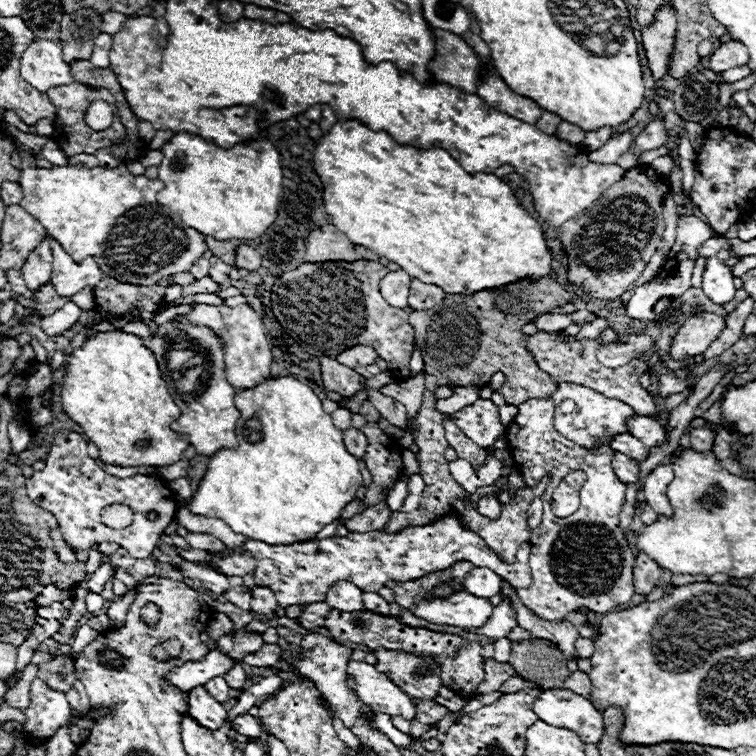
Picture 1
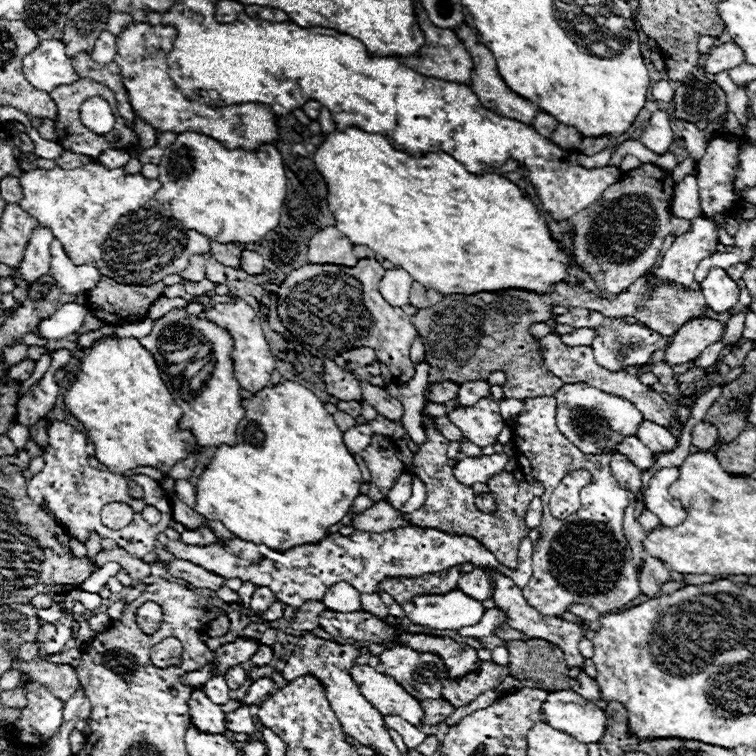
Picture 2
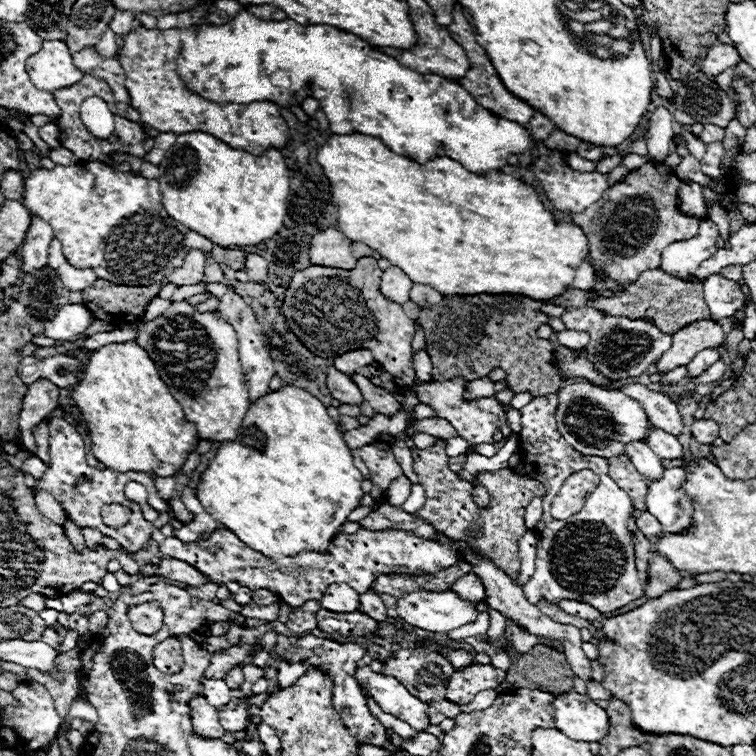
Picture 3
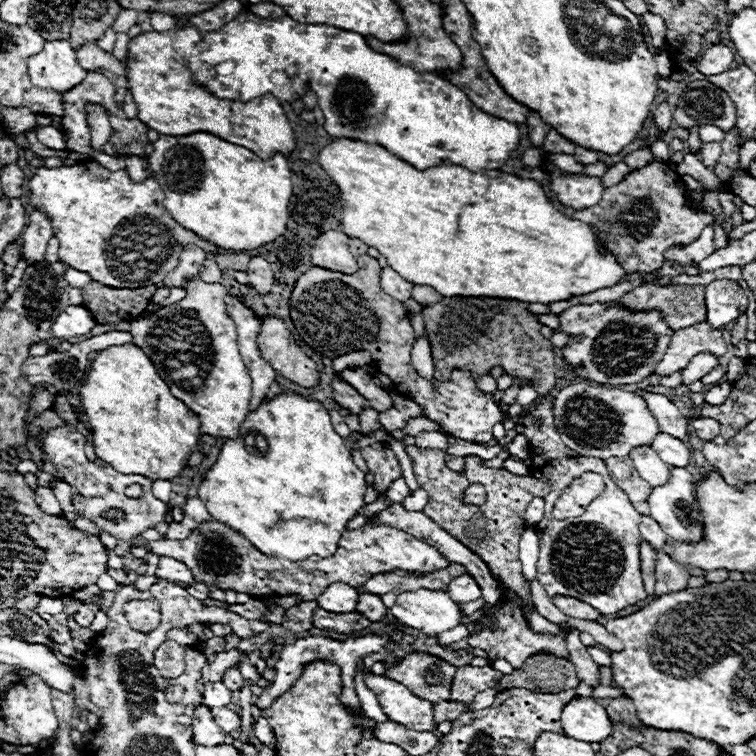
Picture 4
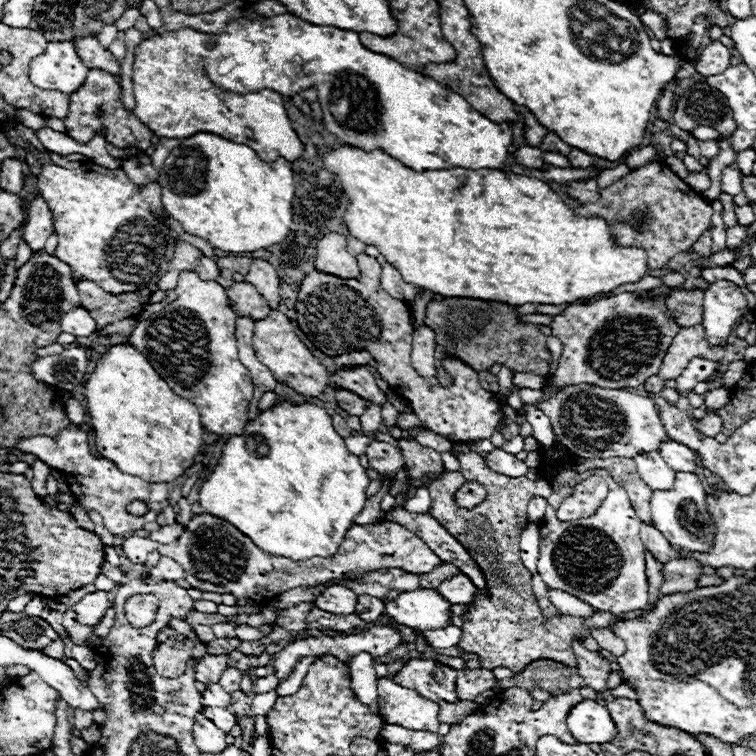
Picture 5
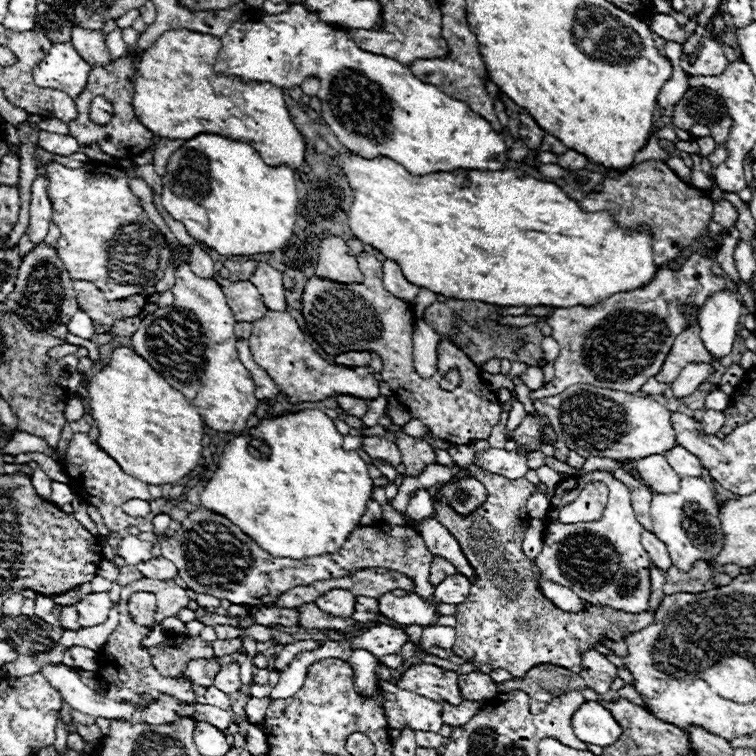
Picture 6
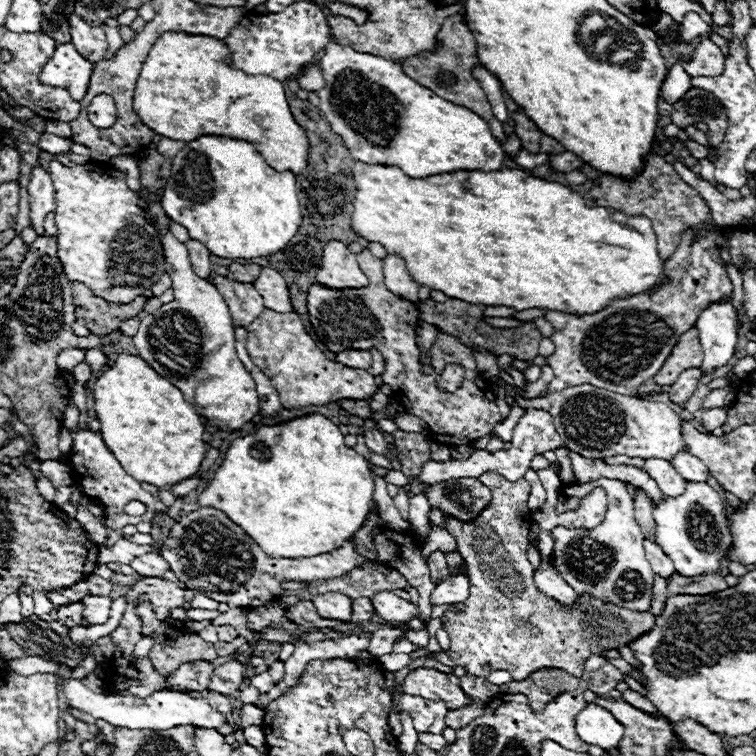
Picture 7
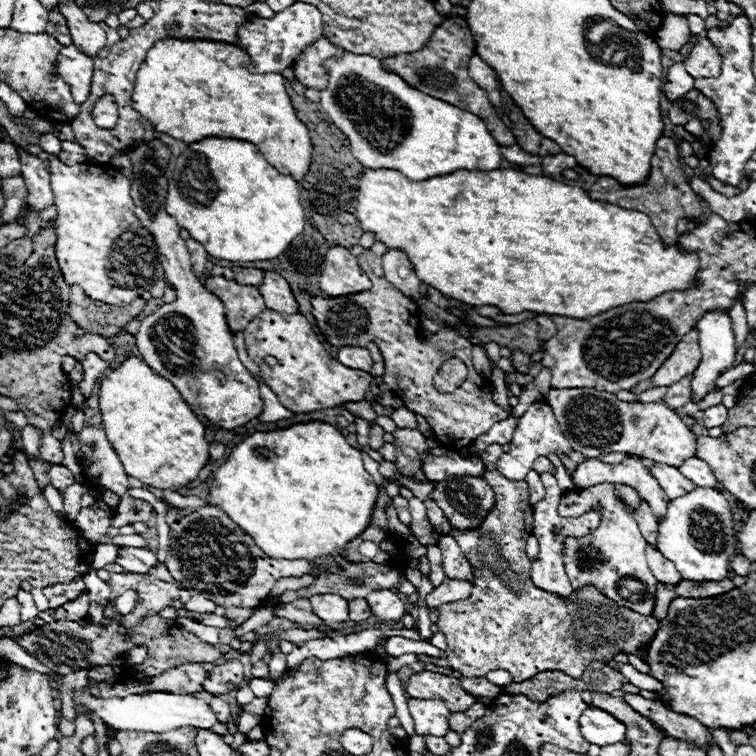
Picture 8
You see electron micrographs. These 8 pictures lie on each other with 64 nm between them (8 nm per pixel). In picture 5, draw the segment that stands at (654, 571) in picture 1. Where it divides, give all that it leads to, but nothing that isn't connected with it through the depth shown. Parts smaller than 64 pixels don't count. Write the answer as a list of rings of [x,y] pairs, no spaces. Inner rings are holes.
[[[670,558],[666,564],[662,564],[662,576],[664,582],[660,586],[662,594],[674,594],[674,592],[688,592],[698,588],[696,578],[700,576],[700,564],[694,560],[678,560]]]

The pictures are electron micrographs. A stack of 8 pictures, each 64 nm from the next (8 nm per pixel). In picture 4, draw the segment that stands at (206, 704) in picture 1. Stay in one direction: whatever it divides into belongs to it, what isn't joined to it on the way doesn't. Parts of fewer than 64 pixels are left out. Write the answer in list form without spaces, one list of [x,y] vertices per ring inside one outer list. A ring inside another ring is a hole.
[[[200,704],[196,706],[196,712],[194,712],[194,740],[198,744],[208,744],[208,746],[216,746],[216,744],[224,744],[224,732],[222,728],[216,724],[214,720],[214,714],[210,712],[208,706]]]

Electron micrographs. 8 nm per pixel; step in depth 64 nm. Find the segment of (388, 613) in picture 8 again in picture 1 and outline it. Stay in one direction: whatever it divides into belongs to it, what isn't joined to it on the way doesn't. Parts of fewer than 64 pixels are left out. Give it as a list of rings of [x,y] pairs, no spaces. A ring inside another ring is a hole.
[[[456,592],[448,598],[440,598],[440,600],[430,600],[430,602],[422,602],[418,608],[414,608],[414,614],[420,618],[426,618],[430,622],[436,624],[450,624],[450,626],[462,626],[462,628],[480,628],[488,622],[488,618],[492,616],[492,604],[490,598],[478,598],[472,596],[470,592]]]

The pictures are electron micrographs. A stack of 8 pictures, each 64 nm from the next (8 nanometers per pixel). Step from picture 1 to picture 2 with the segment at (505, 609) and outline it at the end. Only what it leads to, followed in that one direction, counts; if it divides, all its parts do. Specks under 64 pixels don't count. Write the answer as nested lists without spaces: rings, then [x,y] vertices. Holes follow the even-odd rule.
[[[490,608],[490,610],[482,616],[480,624],[476,624],[476,626],[466,626],[466,628],[460,630],[460,634],[462,634],[462,636],[474,636],[474,638],[494,636],[494,634],[496,634],[496,628],[502,626],[502,624],[506,624],[506,622],[508,622],[508,618],[506,618],[504,610],[500,610],[500,608]]]

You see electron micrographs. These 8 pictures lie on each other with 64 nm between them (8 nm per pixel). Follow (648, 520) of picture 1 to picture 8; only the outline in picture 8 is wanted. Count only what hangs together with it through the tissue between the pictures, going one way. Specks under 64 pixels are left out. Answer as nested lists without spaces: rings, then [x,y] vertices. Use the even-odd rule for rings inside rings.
[[[650,544],[646,546],[646,560],[658,582],[664,582],[666,586],[674,586],[680,582],[680,572],[674,568],[674,564],[668,558],[664,558],[660,554],[660,550],[656,550]]]

